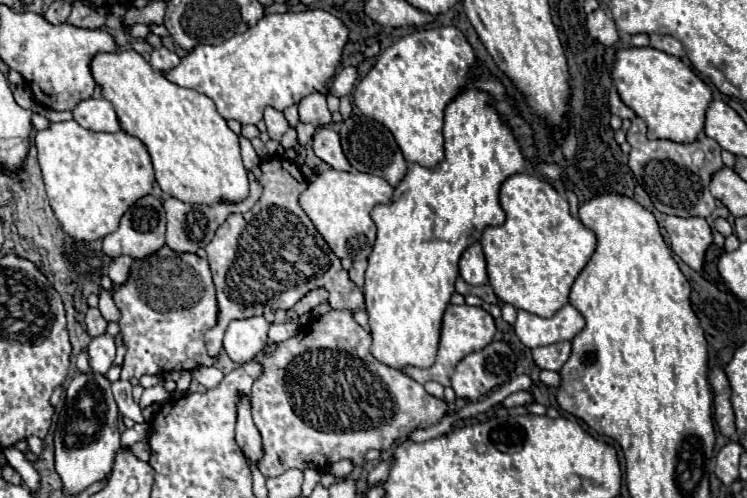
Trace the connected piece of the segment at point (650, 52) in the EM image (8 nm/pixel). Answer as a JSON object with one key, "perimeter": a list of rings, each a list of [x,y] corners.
{"perimeter":[[[653,47],[617,49],[611,79],[621,101],[647,123],[649,139],[695,141],[703,131],[705,111],[711,103],[711,87],[703,83],[679,57]]]}

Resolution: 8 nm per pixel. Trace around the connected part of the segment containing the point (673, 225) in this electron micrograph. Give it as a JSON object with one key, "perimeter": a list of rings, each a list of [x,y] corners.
{"perimeter":[[[667,217],[665,229],[671,249],[695,271],[701,271],[705,249],[711,245],[711,227],[703,217]]]}

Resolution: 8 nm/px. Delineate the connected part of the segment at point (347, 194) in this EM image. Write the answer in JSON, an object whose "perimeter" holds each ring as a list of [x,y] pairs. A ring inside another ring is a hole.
{"perimeter":[[[327,169],[307,185],[307,189],[299,197],[299,205],[309,215],[309,219],[337,257],[349,257],[353,261],[359,261],[369,257],[371,247],[375,243],[375,223],[369,211],[377,203],[389,203],[391,197],[393,187],[387,185],[387,181],[383,181],[381,177],[359,171],[345,173],[337,169]],[[363,235],[367,241],[363,241]]]}

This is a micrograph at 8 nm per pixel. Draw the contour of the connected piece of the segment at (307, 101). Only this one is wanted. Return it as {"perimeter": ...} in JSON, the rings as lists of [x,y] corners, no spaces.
{"perimeter":[[[313,93],[299,101],[299,121],[311,123],[315,127],[329,127],[331,125],[331,113],[327,109],[325,95]]]}

